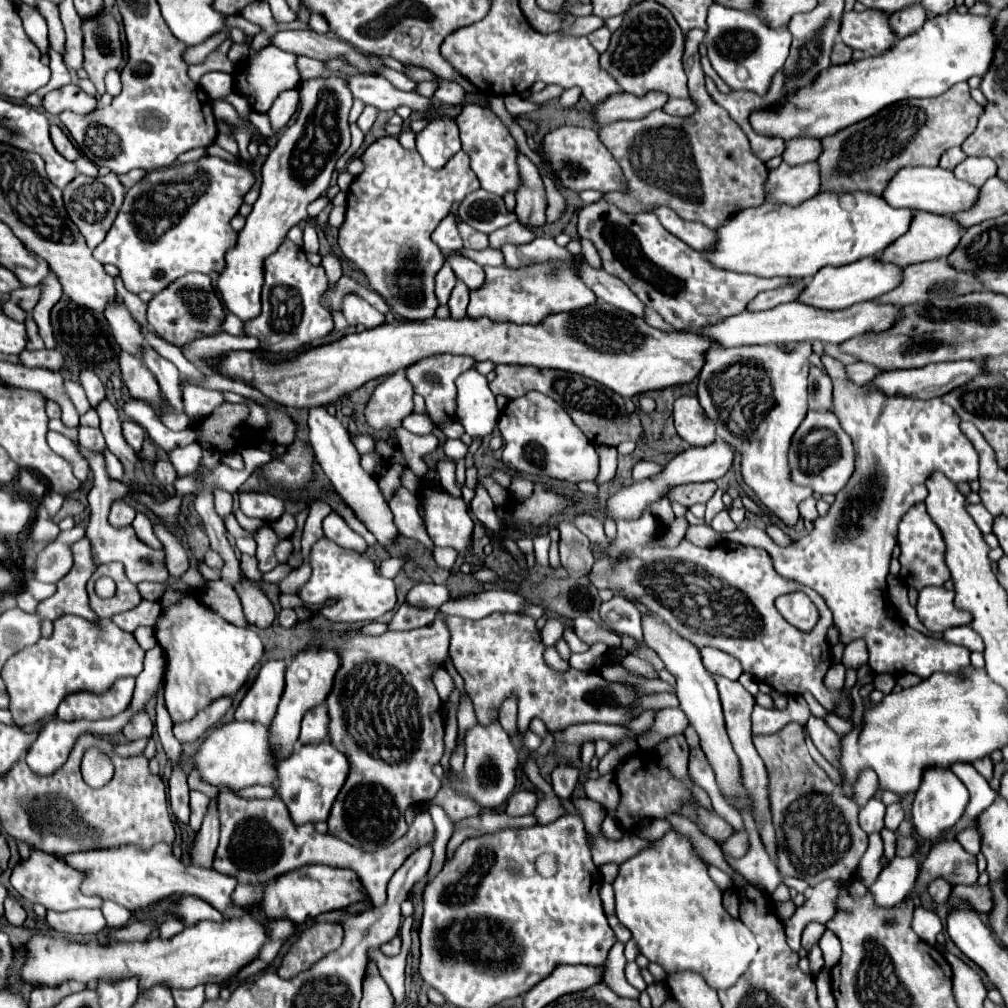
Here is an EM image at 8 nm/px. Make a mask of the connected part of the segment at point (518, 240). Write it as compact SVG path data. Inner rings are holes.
M518 220L506 228L500 228L498 232L490 234L490 248L500 248L502 244L510 242L510 244L526 244L530 240L534 240L534 230L526 228L524 224L520 224Z

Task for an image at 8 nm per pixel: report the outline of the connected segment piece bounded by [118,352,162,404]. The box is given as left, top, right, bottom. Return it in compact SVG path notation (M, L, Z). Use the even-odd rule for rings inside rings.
M120 352L120 370L122 370L122 382L126 384L128 392L136 400L150 400L154 404L160 404L160 388L154 376L150 376L150 370L140 360L140 356L130 356L130 352Z

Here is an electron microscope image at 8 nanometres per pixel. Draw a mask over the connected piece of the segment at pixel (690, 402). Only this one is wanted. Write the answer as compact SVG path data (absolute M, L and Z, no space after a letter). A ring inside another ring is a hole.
M680 396L674 400L674 426L676 432L690 446L706 446L716 440L714 420L710 420L696 396Z

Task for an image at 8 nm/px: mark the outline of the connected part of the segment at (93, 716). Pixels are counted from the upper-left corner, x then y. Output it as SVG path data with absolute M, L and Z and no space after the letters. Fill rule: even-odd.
M120 678L104 694L74 692L62 700L56 716L62 720L100 720L124 712L132 700L134 678Z

